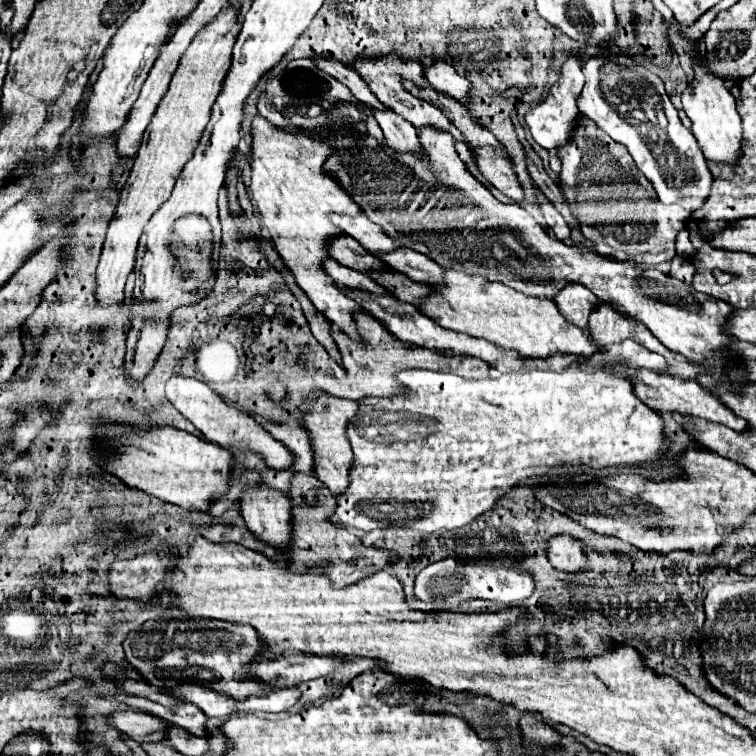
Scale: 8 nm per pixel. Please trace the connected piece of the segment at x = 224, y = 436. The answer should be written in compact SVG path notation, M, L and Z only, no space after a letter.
M173 376L167 386L165 386L165 396L167 400L187 418L193 422L193 426L213 444L219 444L223 448L229 446L239 446L239 448L249 448L255 454L259 454L267 466L275 468L275 470L287 470L289 464L293 462L293 454L275 438L271 438L269 432L265 432L251 416L247 416L245 412L239 412L237 408L231 408L227 404L223 404L221 396L217 396L207 384L195 380L195 378L185 378L185 376Z

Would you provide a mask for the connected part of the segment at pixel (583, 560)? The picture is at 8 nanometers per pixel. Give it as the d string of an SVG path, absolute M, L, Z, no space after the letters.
M555 534L543 552L557 570L581 572L587 568L587 550L583 542L571 538L569 534Z

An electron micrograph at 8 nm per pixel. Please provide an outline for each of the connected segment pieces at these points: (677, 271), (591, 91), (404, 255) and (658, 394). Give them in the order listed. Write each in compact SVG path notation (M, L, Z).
M679 256L673 258L673 262L671 262L671 276L673 278L677 278L677 280L681 280L685 284L691 284L693 282L693 272L695 272L693 264L689 264L687 260L683 260Z
M597 54L583 64L585 88L577 100L581 114L597 122L615 142L627 146L637 168L651 180L663 204L683 198L703 200L713 185L703 152L671 104L661 78L645 64L615 54Z
M395 248L393 252L387 252L387 254L375 252L373 256L377 256L391 270L407 274L415 282L425 282L425 280L429 282L431 280L431 282L439 284L443 280L443 270L435 262L431 262L427 256L423 256L423 254L415 252L415 250Z
M641 370L641 372L633 372L633 392L637 392L637 398L645 400L645 404L649 404L649 408L653 408L661 418L671 420L671 412L679 412L679 414L691 414L697 418L705 418L711 422L719 422L725 424L729 428L733 428L735 432L743 432L747 428L747 422L739 416L735 416L729 408L723 408L719 398L709 394L703 386L699 386L695 380L681 380L669 374L655 374L649 370Z

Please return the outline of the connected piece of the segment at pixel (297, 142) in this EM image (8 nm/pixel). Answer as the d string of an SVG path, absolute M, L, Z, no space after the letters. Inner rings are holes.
M255 116L251 124L251 138L251 180L247 190L251 192L257 212L261 214L267 238L275 244L283 264L291 270L297 286L309 296L313 306L353 340L361 340L357 324L353 322L353 312L359 310L357 302L349 300L337 286L327 284L327 276L321 270L321 262L327 256L325 242L329 236L339 232L339 228L331 224L329 214L363 214L353 198L331 176L323 174L323 162L329 158L331 148L323 140L317 140L301 130L287 132L277 128L263 116Z

